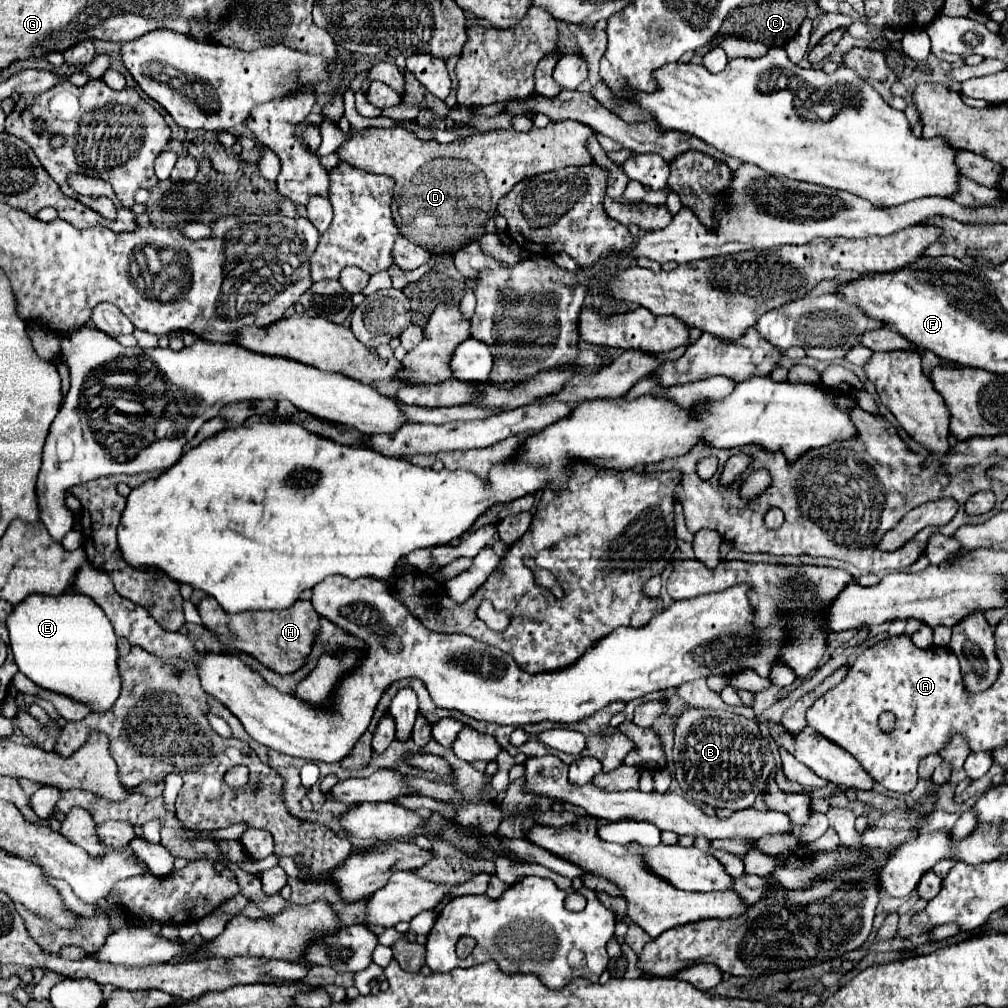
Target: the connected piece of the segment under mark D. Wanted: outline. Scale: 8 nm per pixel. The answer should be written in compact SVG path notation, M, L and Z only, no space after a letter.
M550 121L546 129L534 127L528 133L514 129L488 131L448 145L420 141L400 127L366 127L350 135L336 153L340 163L392 177L392 217L400 233L432 255L444 255L456 253L462 245L484 235L488 219L496 213L498 199L510 193L518 181L544 171L594 163L586 149L590 137L594 137L594 131L578 121Z

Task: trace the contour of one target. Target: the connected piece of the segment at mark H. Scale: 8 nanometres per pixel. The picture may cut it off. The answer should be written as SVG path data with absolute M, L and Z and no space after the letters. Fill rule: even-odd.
M206 597L198 605L198 613L202 617L202 625L214 633L218 641L252 655L264 667L280 675L290 675L306 663L320 633L320 617L310 601L298 601L284 611L242 611L230 615L218 605L214 597Z

